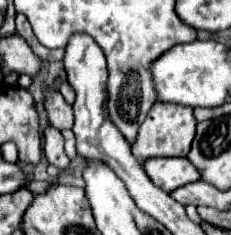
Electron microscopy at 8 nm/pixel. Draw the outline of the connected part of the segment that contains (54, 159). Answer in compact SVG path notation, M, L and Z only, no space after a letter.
M48 125L44 131L42 131L42 149L44 149L44 155L48 159L48 163L56 165L58 169L66 169L70 165L70 159L68 155L64 153L64 137L58 129L54 129L52 125Z

